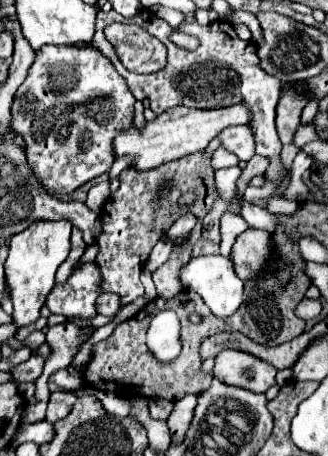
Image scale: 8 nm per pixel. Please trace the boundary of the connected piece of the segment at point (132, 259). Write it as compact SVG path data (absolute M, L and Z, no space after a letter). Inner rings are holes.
M202 152L184 156L180 160L172 160L168 164L162 164L160 168L146 172L126 168L118 176L118 180L120 188L114 194L110 194L110 200L104 206L104 232L98 238L100 252L96 256L96 264L102 272L102 290L116 292L120 294L122 304L130 304L144 294L140 272L144 268L144 262L148 260L150 250L168 232L174 220L184 212L184 209L178 206L180 196L186 192L196 192L198 198L205 196L203 201L196 198L188 207L188 210L203 223L204 216L217 200L218 193L214 182L214 170L210 168L210 158L202 156Z

